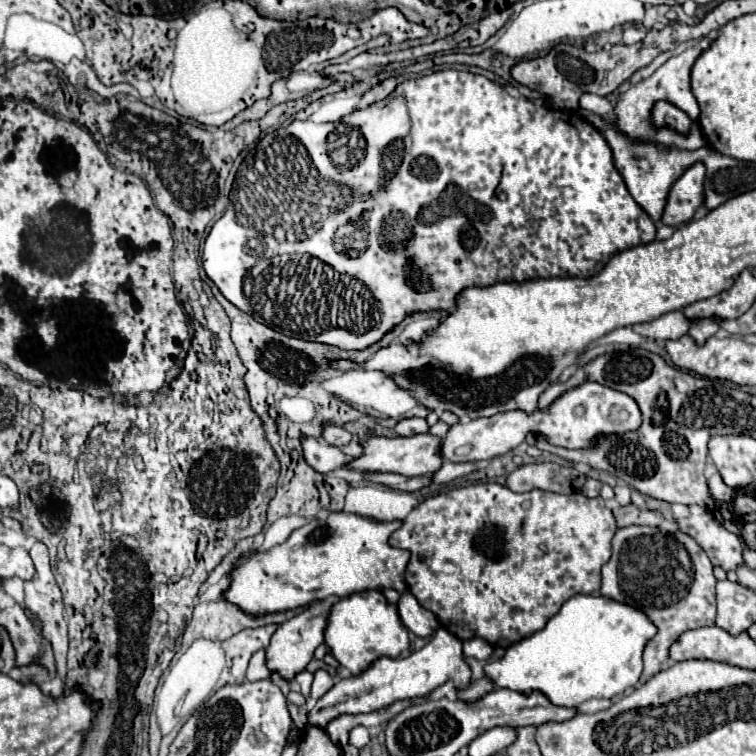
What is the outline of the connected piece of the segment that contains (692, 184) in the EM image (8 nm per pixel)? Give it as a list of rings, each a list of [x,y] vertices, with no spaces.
[[[695,163],[685,169],[685,173],[673,183],[667,205],[663,211],[663,223],[677,227],[691,221],[693,213],[703,205],[703,177],[705,165]]]

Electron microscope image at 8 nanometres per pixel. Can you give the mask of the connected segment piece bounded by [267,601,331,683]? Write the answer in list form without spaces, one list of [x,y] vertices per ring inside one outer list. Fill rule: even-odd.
[[[315,603],[313,607],[305,609],[303,613],[295,615],[293,619],[285,621],[271,637],[271,645],[267,647],[267,667],[271,673],[279,673],[281,679],[287,683],[295,681],[295,675],[305,671],[309,661],[313,659],[313,651],[323,643],[323,629],[327,625],[331,603]]]

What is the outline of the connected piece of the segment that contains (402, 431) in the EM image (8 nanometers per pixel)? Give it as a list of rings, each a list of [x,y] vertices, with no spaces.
[[[411,417],[411,419],[403,419],[397,423],[395,427],[397,435],[401,437],[411,437],[411,435],[419,435],[419,433],[429,433],[429,425],[425,419],[417,419],[417,417]]]

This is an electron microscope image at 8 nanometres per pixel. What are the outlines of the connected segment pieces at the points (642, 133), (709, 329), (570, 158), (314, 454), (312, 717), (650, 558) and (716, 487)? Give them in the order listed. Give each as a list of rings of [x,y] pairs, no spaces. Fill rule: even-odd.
[[[705,37],[701,43],[697,43],[695,47],[679,53],[679,55],[673,55],[663,67],[659,67],[649,79],[643,79],[641,83],[637,83],[635,87],[631,87],[627,93],[623,93],[615,105],[615,113],[617,113],[617,127],[633,137],[633,139],[641,139],[641,141],[655,141],[655,143],[663,143],[663,145],[671,145],[671,147],[679,147],[679,149],[699,149],[703,147],[707,141],[703,139],[703,133],[699,129],[691,129],[691,133],[687,137],[679,135],[679,133],[673,133],[669,129],[659,129],[659,133],[655,133],[655,129],[651,129],[649,121],[639,121],[639,119],[647,119],[649,113],[651,113],[651,107],[657,99],[663,99],[663,101],[669,101],[673,105],[677,105],[679,109],[683,109],[693,121],[699,117],[699,103],[695,101],[695,95],[691,91],[691,85],[689,85],[689,77],[691,77],[691,69],[695,65],[695,61],[699,59],[699,53],[703,53],[703,49],[709,49],[711,47],[711,41],[709,37]]]
[[[699,319],[691,323],[689,335],[695,339],[697,345],[703,345],[711,335],[715,335],[719,329],[719,321],[717,319]]]
[[[445,69],[419,79],[401,83],[387,101],[377,101],[367,109],[355,111],[341,119],[339,123],[313,123],[313,121],[293,121],[289,127],[267,133],[241,163],[235,183],[231,189],[231,205],[227,213],[213,225],[205,249],[203,249],[203,269],[207,277],[219,287],[223,297],[231,301],[243,313],[255,317],[255,321],[283,333],[293,335],[303,341],[315,341],[333,345],[347,351],[361,351],[381,341],[383,335],[391,333],[407,315],[425,311],[455,311],[457,295],[469,287],[491,287],[495,283],[525,283],[535,277],[593,277],[617,251],[629,249],[633,245],[643,245],[655,241],[655,223],[637,205],[625,187],[623,177],[613,165],[611,149],[603,135],[589,125],[577,111],[559,111],[553,107],[535,105],[525,99],[511,97],[503,87],[495,85],[483,75],[473,75],[469,71]],[[317,257],[323,263],[301,259]],[[535,267],[545,267],[545,275]]]
[[[303,439],[303,457],[319,473],[345,469],[347,461],[355,461],[355,457],[347,455],[339,447],[319,443],[317,439]]]
[[[439,627],[437,633],[429,639],[429,643],[421,647],[419,651],[413,651],[409,657],[397,657],[397,659],[381,657],[371,667],[367,667],[363,673],[335,683],[317,701],[315,709],[309,711],[309,723],[317,727],[325,727],[329,721],[341,715],[371,713],[395,701],[423,697],[423,695],[429,695],[439,685],[443,685],[445,681],[453,681],[457,689],[463,689],[471,681],[471,677],[469,677],[469,667],[463,657],[461,641],[453,633],[447,633],[447,629]]]
[[[639,525],[617,529],[613,537],[613,555],[603,565],[601,595],[641,609],[659,629],[659,633],[645,647],[641,683],[671,667],[669,647],[681,633],[715,623],[715,581],[709,557],[687,533],[669,533],[659,527]]]
[[[715,473],[715,475],[709,479],[709,493],[711,493],[711,497],[713,497],[717,503],[723,503],[723,501],[727,503],[727,501],[733,499],[735,489],[727,487],[727,485],[721,481],[721,475]]]

